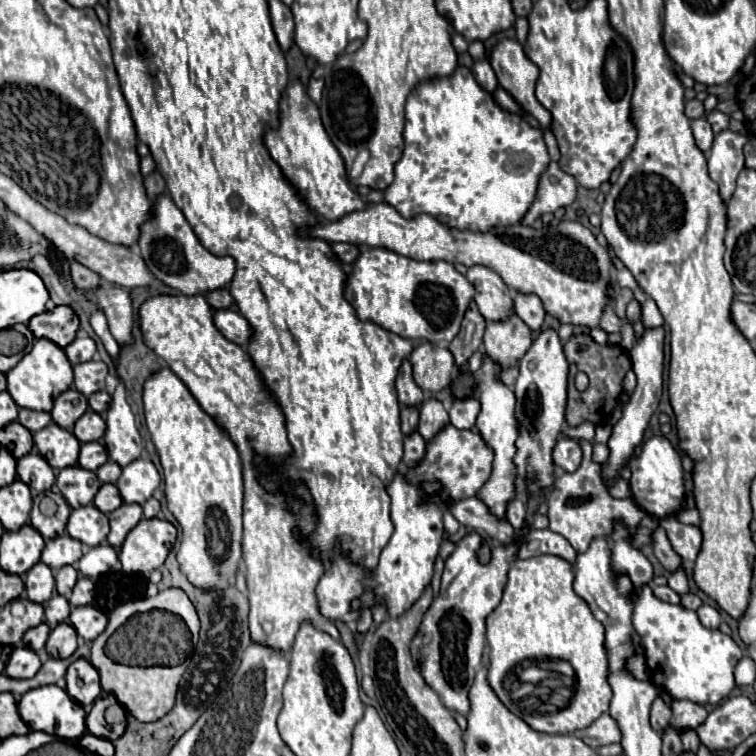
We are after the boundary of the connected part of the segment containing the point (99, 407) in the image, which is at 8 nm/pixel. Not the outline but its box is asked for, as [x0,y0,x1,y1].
[87,391,111,413]

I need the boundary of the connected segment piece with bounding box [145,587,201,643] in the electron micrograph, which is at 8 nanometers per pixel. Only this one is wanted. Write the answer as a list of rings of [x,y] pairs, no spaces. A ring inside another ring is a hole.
[[[171,587],[171,589],[159,591],[157,595],[147,597],[145,600],[151,600],[155,603],[151,609],[171,611],[171,613],[179,615],[179,617],[187,623],[187,627],[189,627],[189,631],[191,631],[191,635],[193,635],[193,643],[198,642],[199,631],[201,629],[199,615],[197,615],[193,603],[189,601],[189,597],[185,595],[183,589],[179,589],[179,587]]]

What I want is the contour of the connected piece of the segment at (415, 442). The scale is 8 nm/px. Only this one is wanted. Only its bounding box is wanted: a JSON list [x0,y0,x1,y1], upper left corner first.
[403,431,425,467]

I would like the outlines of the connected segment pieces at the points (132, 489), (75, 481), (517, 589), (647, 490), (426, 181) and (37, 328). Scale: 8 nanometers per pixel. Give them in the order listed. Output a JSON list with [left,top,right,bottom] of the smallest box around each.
[[117,459,161,505],[57,465,101,509],[487,555,611,733],[627,435,685,517],[385,67,551,233],[29,305,79,347]]

